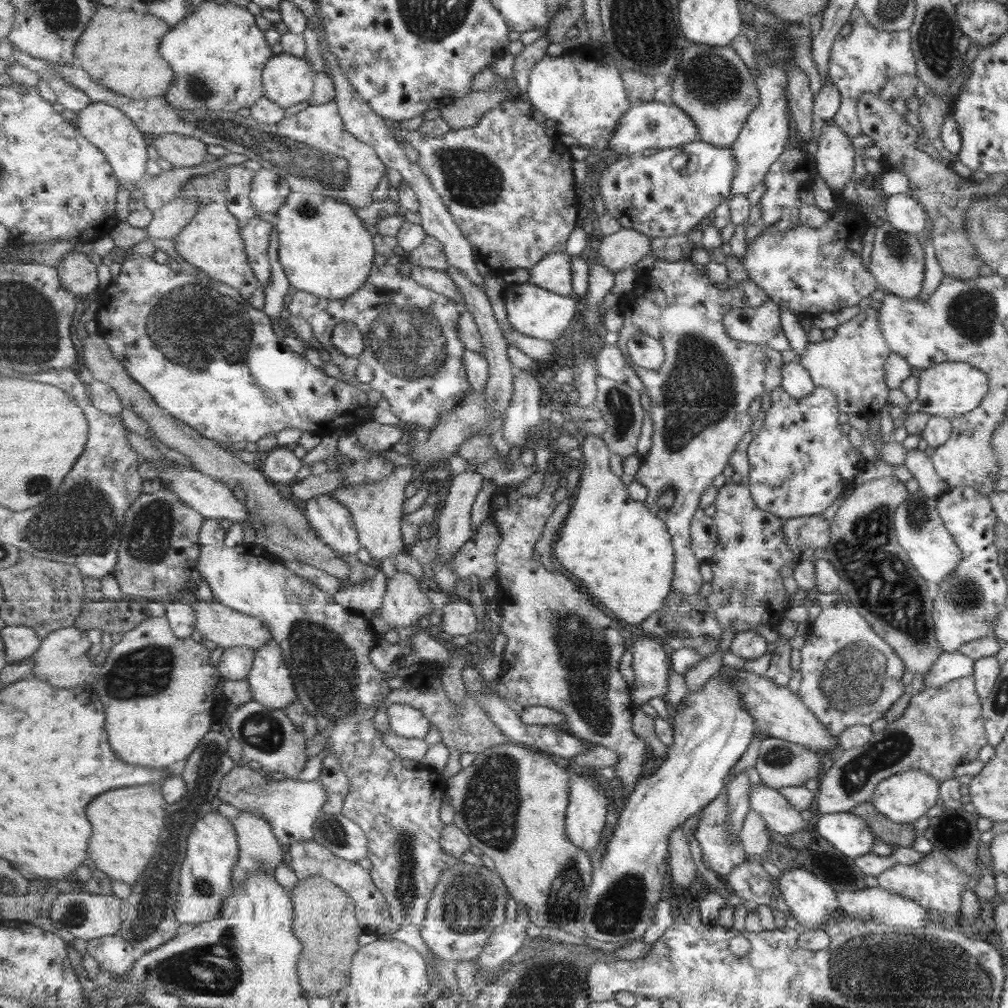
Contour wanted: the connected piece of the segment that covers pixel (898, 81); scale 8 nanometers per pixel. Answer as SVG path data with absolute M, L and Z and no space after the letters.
M857 7L851 10L847 24L849 33L845 36L835 35L833 39L827 59L827 76L837 87L840 98L832 123L851 139L862 134L855 107L859 94L862 92L875 94L887 102L887 105L904 120L908 111L905 102L911 100L915 86L919 86L921 81L916 75L908 30L886 31L874 27L865 20Z

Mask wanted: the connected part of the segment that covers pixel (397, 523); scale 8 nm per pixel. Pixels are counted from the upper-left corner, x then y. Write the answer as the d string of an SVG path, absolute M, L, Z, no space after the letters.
M399 465L393 474L373 483L362 485L347 485L331 492L335 498L350 508L354 515L355 524L362 546L369 552L372 564L378 566L382 560L389 556L399 556L404 550L403 536L401 534L403 522L403 504L407 500L407 486L413 480L413 466Z

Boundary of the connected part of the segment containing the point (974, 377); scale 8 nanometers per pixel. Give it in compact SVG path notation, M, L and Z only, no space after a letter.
M964 362L937 363L921 369L916 378L918 392L914 408L929 416L951 419L963 415L979 406L979 402L987 395L987 375Z

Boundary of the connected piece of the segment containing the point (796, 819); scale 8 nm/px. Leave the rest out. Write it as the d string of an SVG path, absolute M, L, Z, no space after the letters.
M749 783L749 810L761 816L769 831L783 835L805 829L806 822L778 789Z

